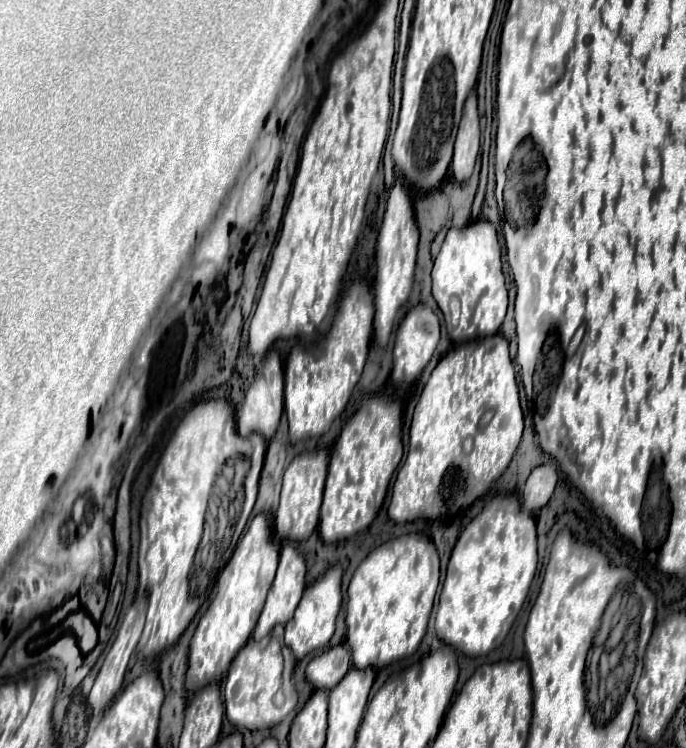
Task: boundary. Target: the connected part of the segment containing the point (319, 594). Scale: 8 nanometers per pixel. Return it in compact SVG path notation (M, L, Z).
M340 565L330 567L316 583L312 583L306 593L302 595L302 601L298 605L298 613L294 613L294 617L286 623L286 635L284 635L284 643L286 647L292 649L294 657L300 661L304 659L308 653L312 653L314 649L326 647L334 635L334 625L336 625L336 617L340 611L340 581L342 581L342 569Z

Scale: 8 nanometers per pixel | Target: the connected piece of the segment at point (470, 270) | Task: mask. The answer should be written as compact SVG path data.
M476 221L464 229L452 227L432 269L432 295L444 313L452 341L472 341L496 335L506 317L508 291L502 275L500 245L490 221Z

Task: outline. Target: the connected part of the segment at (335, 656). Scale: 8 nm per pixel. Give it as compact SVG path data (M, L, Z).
M336 645L330 651L314 657L306 667L306 681L314 689L332 691L352 667L350 651L346 645Z

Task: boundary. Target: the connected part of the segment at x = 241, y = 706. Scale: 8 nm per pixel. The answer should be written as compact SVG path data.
M278 627L270 637L266 637L266 641L250 639L232 661L226 675L226 717L232 725L250 731L270 729L282 723L288 717L288 713L296 707L296 691L290 689L290 683L284 683L282 679L284 671L284 657L280 651L282 633L284 627Z

